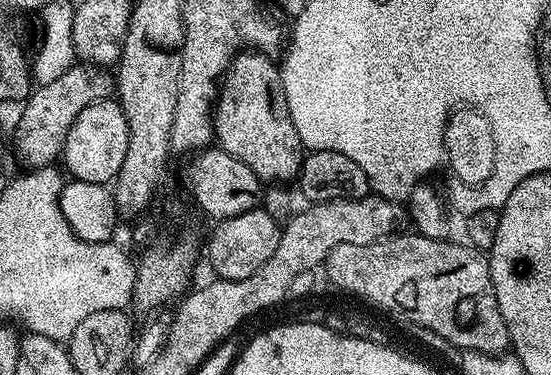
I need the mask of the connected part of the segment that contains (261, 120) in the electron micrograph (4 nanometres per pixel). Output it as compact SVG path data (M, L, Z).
M243 50L231 61L220 81L213 110L217 147L240 158L263 182L290 182L302 168L304 145L296 134L288 102L284 98L282 73L267 53Z

